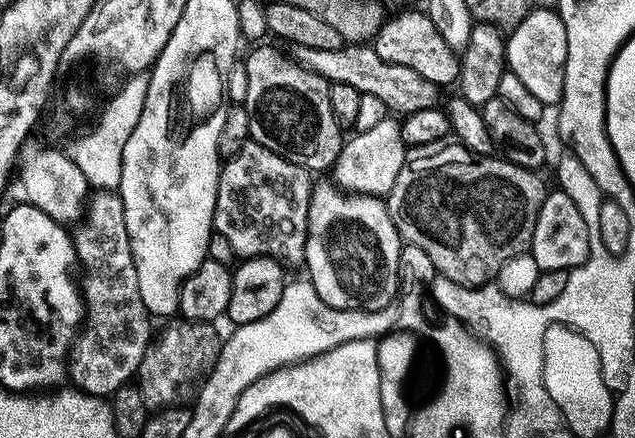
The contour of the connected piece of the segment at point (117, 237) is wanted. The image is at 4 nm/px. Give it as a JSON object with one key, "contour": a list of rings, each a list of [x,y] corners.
{"contour":[[[93,192],[86,201],[86,212],[76,227],[74,244],[76,261],[79,268],[80,265],[84,268],[82,300],[86,316],[82,321],[84,330],[74,342],[75,352],[80,352],[80,358],[76,365],[74,361],[67,366],[66,373],[70,381],[72,377],[71,384],[80,392],[107,398],[137,376],[154,337],[153,322],[142,303],[142,295],[138,295],[138,275],[132,262],[126,211],[119,192]]]}

